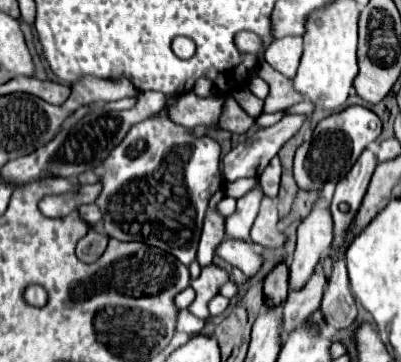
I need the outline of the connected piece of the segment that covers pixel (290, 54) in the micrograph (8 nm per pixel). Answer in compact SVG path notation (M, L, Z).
M283 37L283 39L275 39L273 45L269 45L269 49L265 51L265 61L277 69L279 73L283 73L285 77L295 77L299 59L301 59L301 51L303 51L303 39L301 37Z

